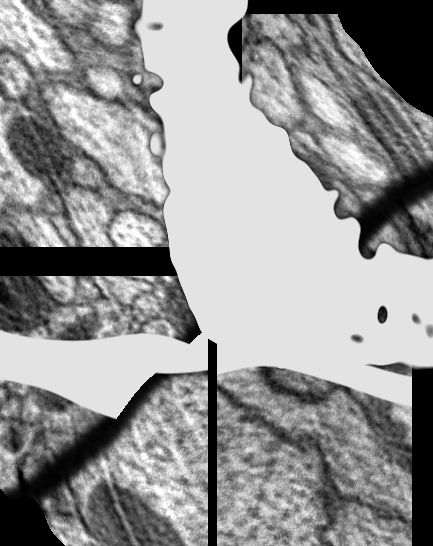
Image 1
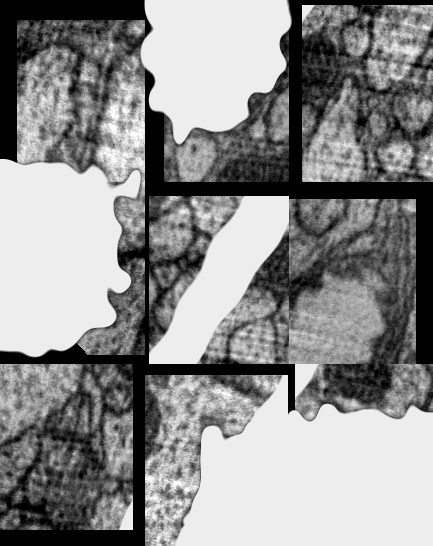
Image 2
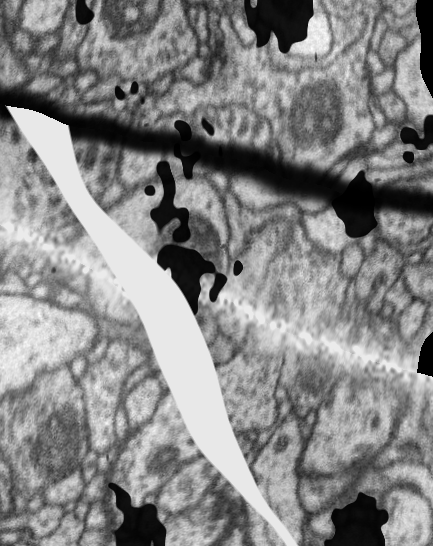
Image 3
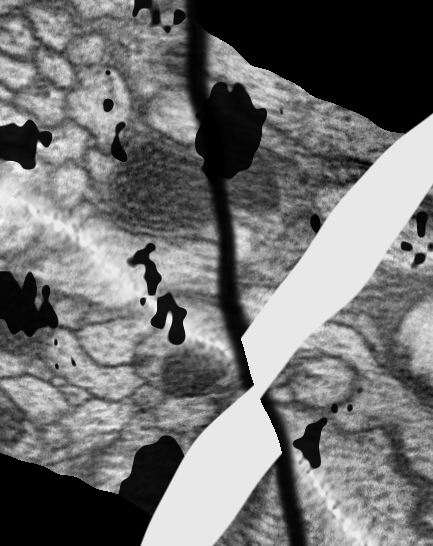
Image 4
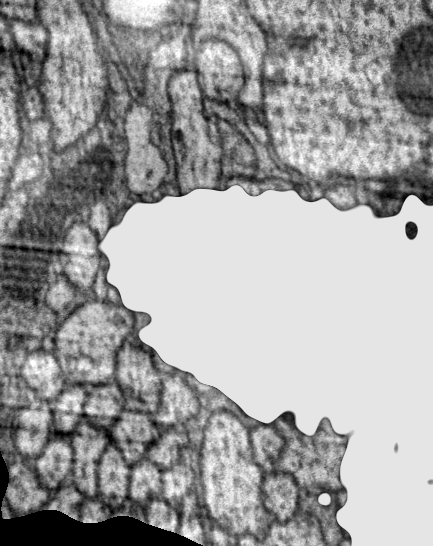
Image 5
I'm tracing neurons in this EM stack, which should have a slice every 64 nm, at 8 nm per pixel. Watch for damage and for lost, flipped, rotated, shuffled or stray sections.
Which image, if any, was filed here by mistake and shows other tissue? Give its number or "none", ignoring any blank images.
3

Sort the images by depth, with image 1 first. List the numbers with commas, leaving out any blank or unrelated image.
1, 5, 2, 4

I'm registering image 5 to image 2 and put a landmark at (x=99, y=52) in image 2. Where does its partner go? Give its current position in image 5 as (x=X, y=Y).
(x=43, y=147)

